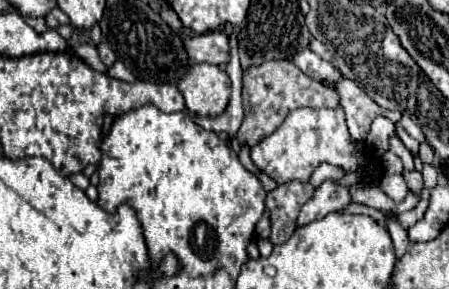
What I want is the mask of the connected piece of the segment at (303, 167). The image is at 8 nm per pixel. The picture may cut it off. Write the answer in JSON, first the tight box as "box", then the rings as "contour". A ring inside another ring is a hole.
{"box":[250,106,382,184],"contour":[[[340,106],[338,108],[298,108],[290,112],[286,120],[270,136],[262,138],[256,146],[252,146],[250,156],[252,156],[252,162],[270,178],[274,178],[278,184],[284,184],[290,180],[308,182],[314,168],[318,168],[322,162],[334,164],[344,172],[354,172],[364,182],[378,182],[382,178],[378,156],[374,164],[370,154],[362,150],[358,142],[350,136],[344,120],[344,110]]]}

